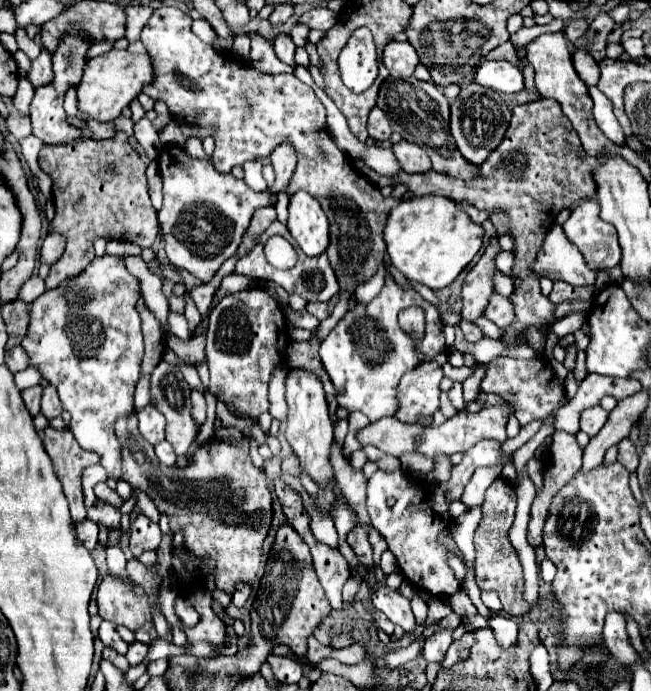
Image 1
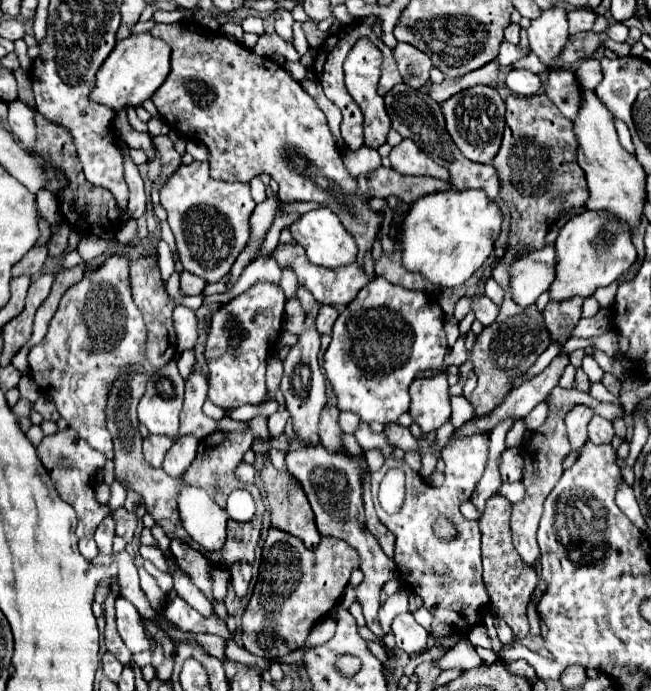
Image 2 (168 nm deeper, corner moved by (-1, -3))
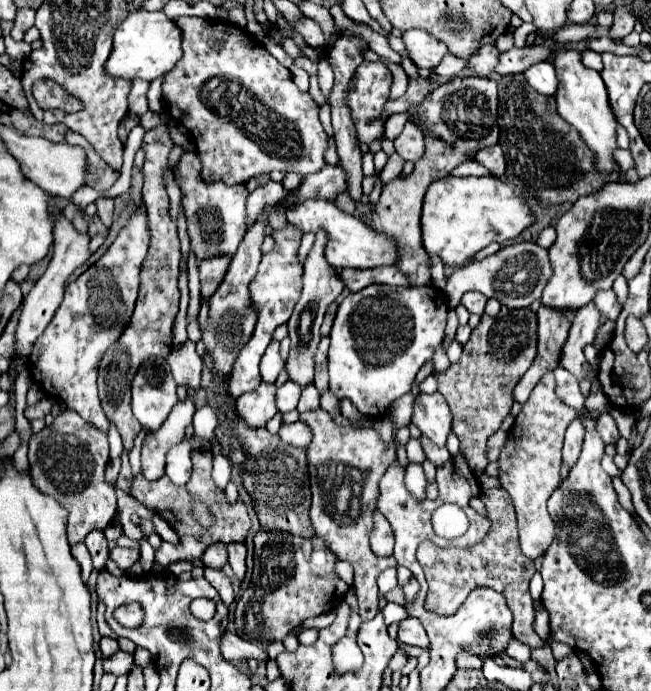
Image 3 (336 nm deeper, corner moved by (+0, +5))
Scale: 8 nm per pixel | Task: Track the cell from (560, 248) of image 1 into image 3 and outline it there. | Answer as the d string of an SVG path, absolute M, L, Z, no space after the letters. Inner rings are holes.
M517 242L503 246L493 256L487 256L479 262L471 262L467 266L457 268L447 280L447 302L449 306L457 306L461 296L469 290L477 290L487 298L497 298L507 308L529 308L535 300L541 298L545 282L551 278L551 264L547 250L537 246L535 242Z

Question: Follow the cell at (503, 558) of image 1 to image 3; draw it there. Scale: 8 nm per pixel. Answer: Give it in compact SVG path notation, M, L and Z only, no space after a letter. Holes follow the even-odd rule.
M483 490L479 496L487 508L487 518L491 522L489 534L471 550L449 547L439 548L433 542L423 542L417 550L417 560L425 570L429 592L427 592L427 608L437 614L453 614L461 604L463 598L475 588L475 586L491 586L499 594L505 596L507 606L513 612L513 636L521 640L523 644L535 648L541 646L541 638L533 632L533 598L529 594L529 580L535 574L533 560L525 558L519 550L517 542L517 522L515 522L515 510L511 504L511 498L505 490Z

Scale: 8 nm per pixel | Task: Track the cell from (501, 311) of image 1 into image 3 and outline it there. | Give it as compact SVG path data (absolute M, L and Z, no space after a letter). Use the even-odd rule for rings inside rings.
M467 292L467 294L463 294L461 304L471 314L483 314L485 312L485 304L487 304L487 298L483 298L483 294L479 294L479 292Z

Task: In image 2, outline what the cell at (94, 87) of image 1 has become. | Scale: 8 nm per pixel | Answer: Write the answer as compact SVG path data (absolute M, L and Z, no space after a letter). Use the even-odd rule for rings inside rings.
M150 32L132 34L124 40L118 40L112 54L104 60L96 74L96 86L90 94L94 102L110 106L118 112L122 106L140 106L148 100L170 74L170 46L162 38L152 36Z

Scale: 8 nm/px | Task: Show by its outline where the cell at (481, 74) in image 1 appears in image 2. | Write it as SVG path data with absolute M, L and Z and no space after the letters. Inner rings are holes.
M510 70L506 74L506 86L520 96L534 96L542 90L542 80L538 74L532 74L530 70Z

